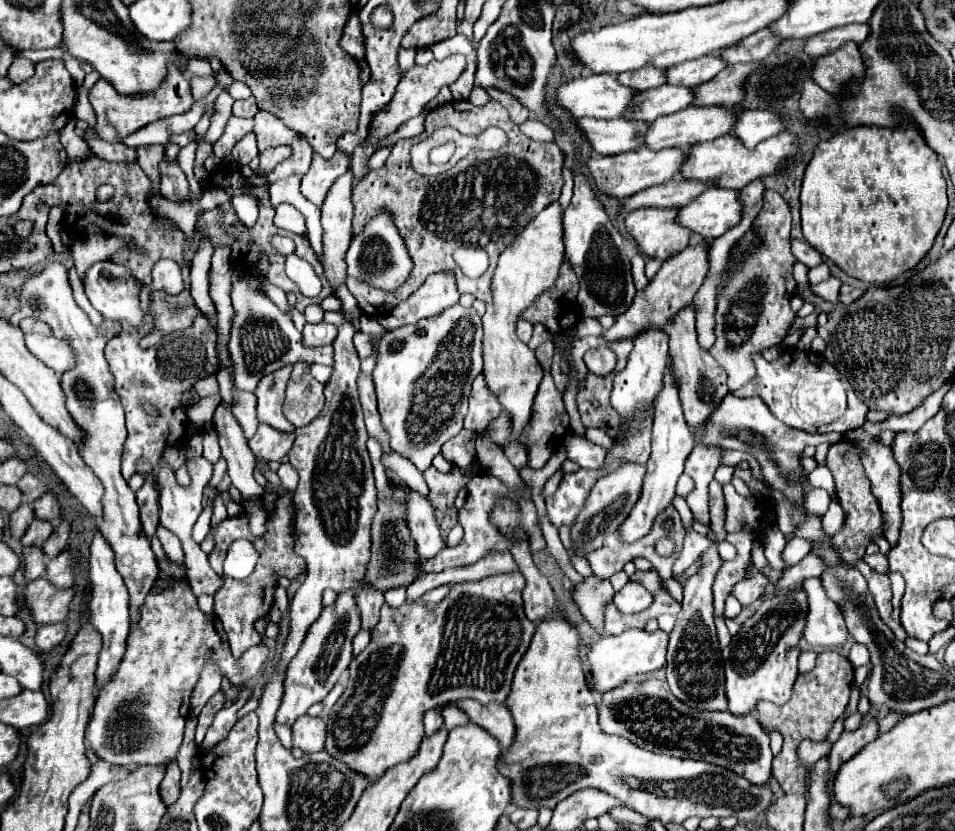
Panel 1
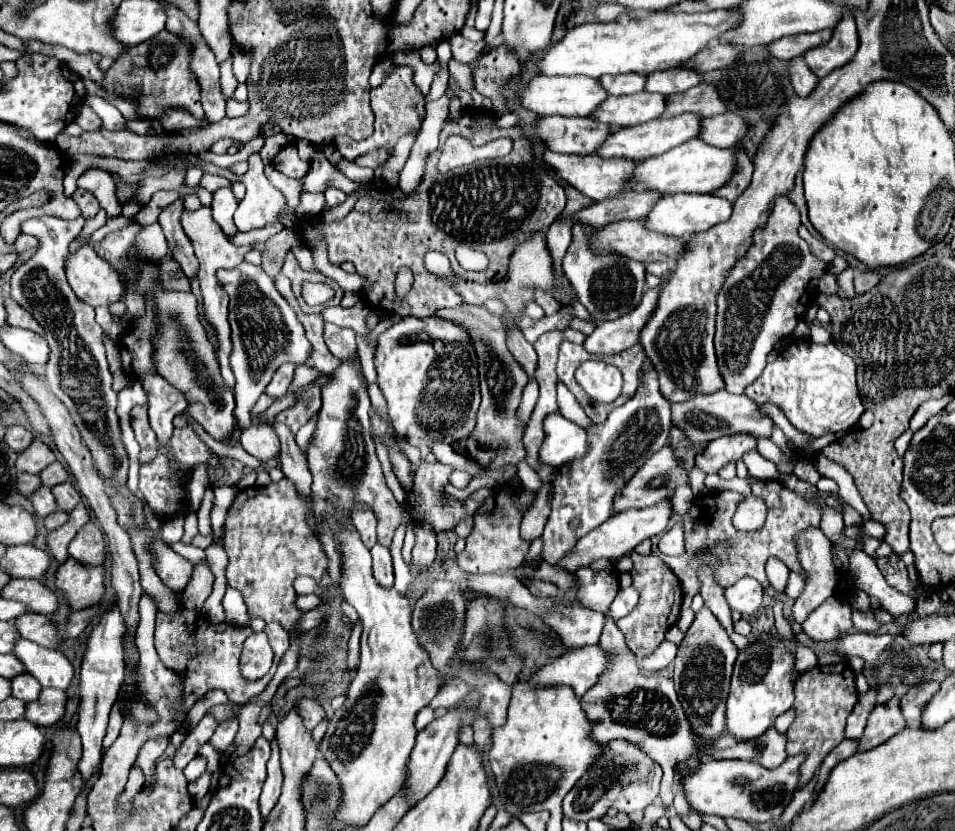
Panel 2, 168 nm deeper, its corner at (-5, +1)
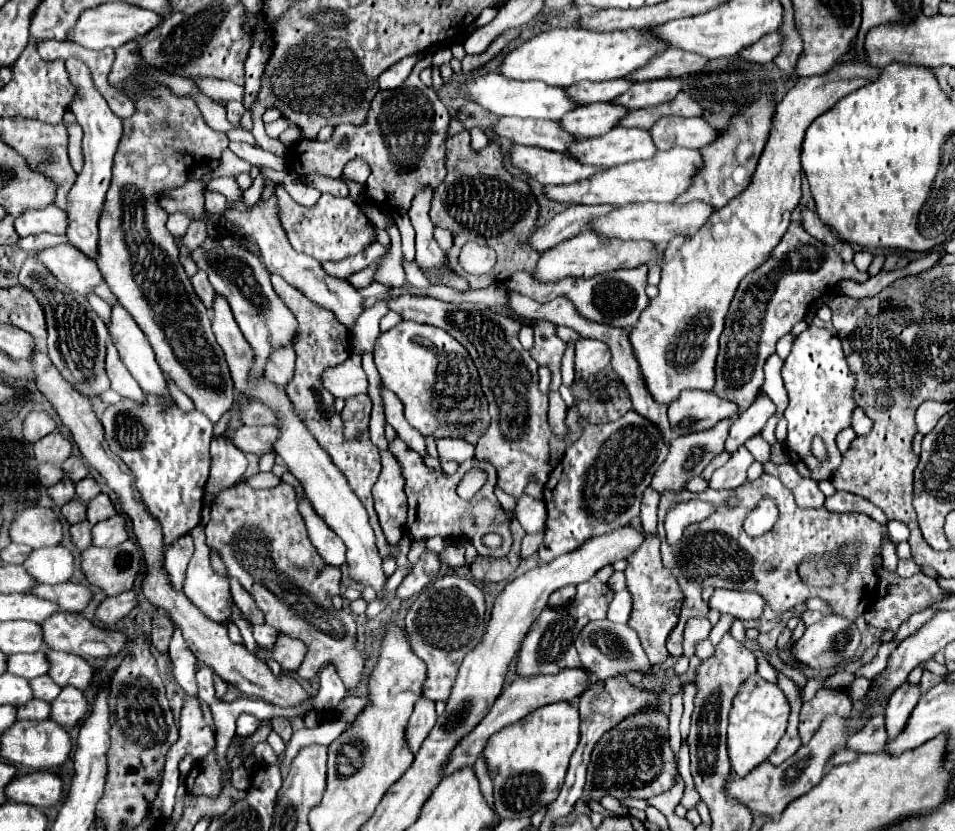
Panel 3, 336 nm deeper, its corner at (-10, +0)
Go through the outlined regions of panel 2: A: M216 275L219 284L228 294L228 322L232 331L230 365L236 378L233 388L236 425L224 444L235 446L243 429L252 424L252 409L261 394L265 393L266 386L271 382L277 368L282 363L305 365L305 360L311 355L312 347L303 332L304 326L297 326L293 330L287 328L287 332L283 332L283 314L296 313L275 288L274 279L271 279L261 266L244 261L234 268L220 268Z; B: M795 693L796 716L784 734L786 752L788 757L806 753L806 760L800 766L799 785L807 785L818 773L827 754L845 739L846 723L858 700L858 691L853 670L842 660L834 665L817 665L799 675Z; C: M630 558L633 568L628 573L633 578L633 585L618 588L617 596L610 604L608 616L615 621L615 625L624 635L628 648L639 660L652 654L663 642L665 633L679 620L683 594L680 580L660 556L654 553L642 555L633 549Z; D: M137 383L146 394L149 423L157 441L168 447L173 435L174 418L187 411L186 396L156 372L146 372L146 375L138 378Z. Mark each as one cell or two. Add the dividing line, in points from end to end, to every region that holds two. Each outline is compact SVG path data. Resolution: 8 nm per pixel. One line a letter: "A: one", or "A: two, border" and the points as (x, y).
A: one
B: one
C: two, border (633, 584), (638, 594), (637, 602), (628, 614), (615, 621)
D: one

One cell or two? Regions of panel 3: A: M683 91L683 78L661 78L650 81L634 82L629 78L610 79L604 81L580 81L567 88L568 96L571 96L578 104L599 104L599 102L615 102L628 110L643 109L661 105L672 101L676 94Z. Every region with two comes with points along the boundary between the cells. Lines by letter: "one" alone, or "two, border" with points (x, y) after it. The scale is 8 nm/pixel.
A: two, border (635, 82), (625, 91), (615, 101)

